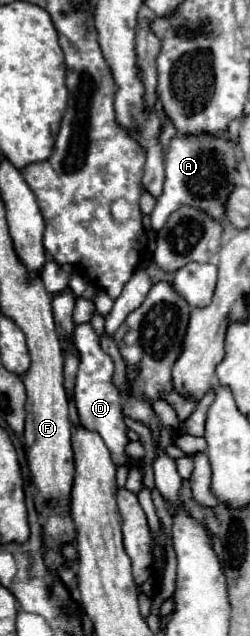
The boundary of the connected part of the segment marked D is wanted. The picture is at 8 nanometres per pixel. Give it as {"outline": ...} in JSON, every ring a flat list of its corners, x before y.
{"outline":[[77,324,73,330,73,340,79,352,79,372,77,372,77,382,75,382,75,402,79,410,79,420,85,428,97,430,101,438,105,440,107,448,111,450,113,462,117,466,127,464,129,458,125,456,125,444,129,442,127,438,127,426,123,422,123,412,121,412,121,396,119,390,113,386,113,362,111,358,101,350,99,338,93,332,91,324]]}

